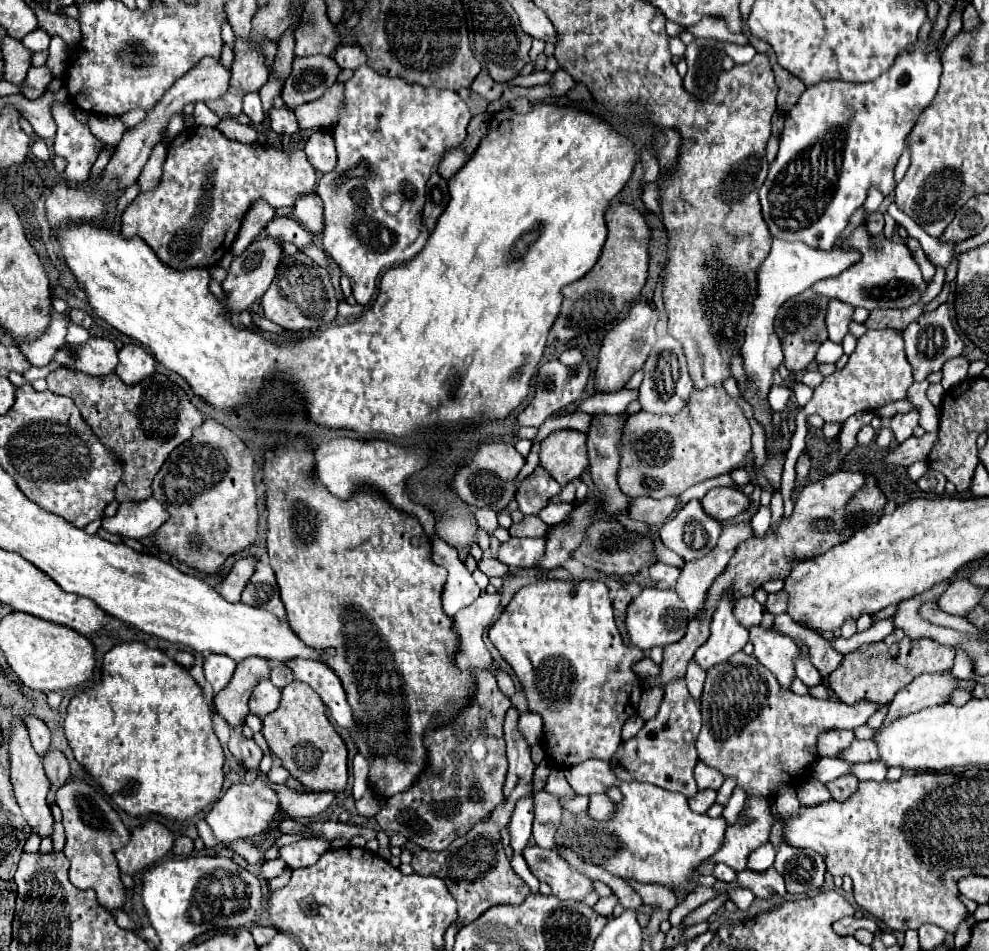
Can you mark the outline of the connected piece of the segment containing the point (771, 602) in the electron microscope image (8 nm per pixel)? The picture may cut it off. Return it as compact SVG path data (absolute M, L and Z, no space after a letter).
M780 591L780 593L770 593L768 595L768 601L766 601L766 611L770 613L784 613L786 611L786 593Z

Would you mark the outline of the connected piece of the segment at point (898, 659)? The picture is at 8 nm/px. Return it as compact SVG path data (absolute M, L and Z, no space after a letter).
M894 629L886 639L878 643L870 643L860 647L858 651L844 655L842 665L830 673L828 683L830 689L842 703L858 703L858 701L872 701L872 703L890 703L894 695L904 689L912 679L922 673L946 673L952 669L956 651L934 643L932 639L908 639L904 631Z

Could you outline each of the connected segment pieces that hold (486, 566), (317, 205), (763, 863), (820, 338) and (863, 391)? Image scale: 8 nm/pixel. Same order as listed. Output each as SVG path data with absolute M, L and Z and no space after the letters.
M494 557L482 559L482 561L478 563L478 569L480 569L482 573L486 573L488 577L504 577L504 575L510 571L510 567L506 567L504 563L500 563L500 561L494 559Z
M316 193L300 197L296 201L296 205L294 205L294 217L300 221L300 225L306 231L310 231L314 235L320 235L324 231L322 213L324 213L324 207L322 207L322 203L320 203Z
M766 843L762 847L758 847L756 851L750 853L750 859L748 859L748 869L752 871L766 871L772 867L774 863L774 855L776 855L776 849L772 843Z
M812 289L788 299L776 317L774 325L780 325L778 335L780 335L780 343L782 343L782 351L784 351L784 363L792 373L804 371L812 361L814 355L820 347L820 343L824 343L828 339L826 327L824 327L824 315L828 309L830 299L824 299L824 295L816 295Z
M868 329L856 345L856 351L850 355L848 363L844 369L832 373L830 377L824 377L824 381L814 389L814 397L806 403L796 416L796 430L791 439L790 448L786 452L784 473L782 473L782 485L780 493L784 495L784 515L792 515L794 503L792 503L792 487L796 479L795 465L806 447L807 436L806 420L810 415L820 415L826 423L830 421L846 421L850 415L858 411L876 411L878 407L906 399L906 391L912 385L912 367L906 361L904 355L904 341L902 341L902 331L894 329Z

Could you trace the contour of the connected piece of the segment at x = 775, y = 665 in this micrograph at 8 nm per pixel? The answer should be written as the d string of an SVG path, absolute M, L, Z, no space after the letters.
M750 627L750 641L754 645L754 657L774 673L784 689L788 689L794 679L796 655L800 655L794 639L780 635L774 629L764 631L762 627Z

